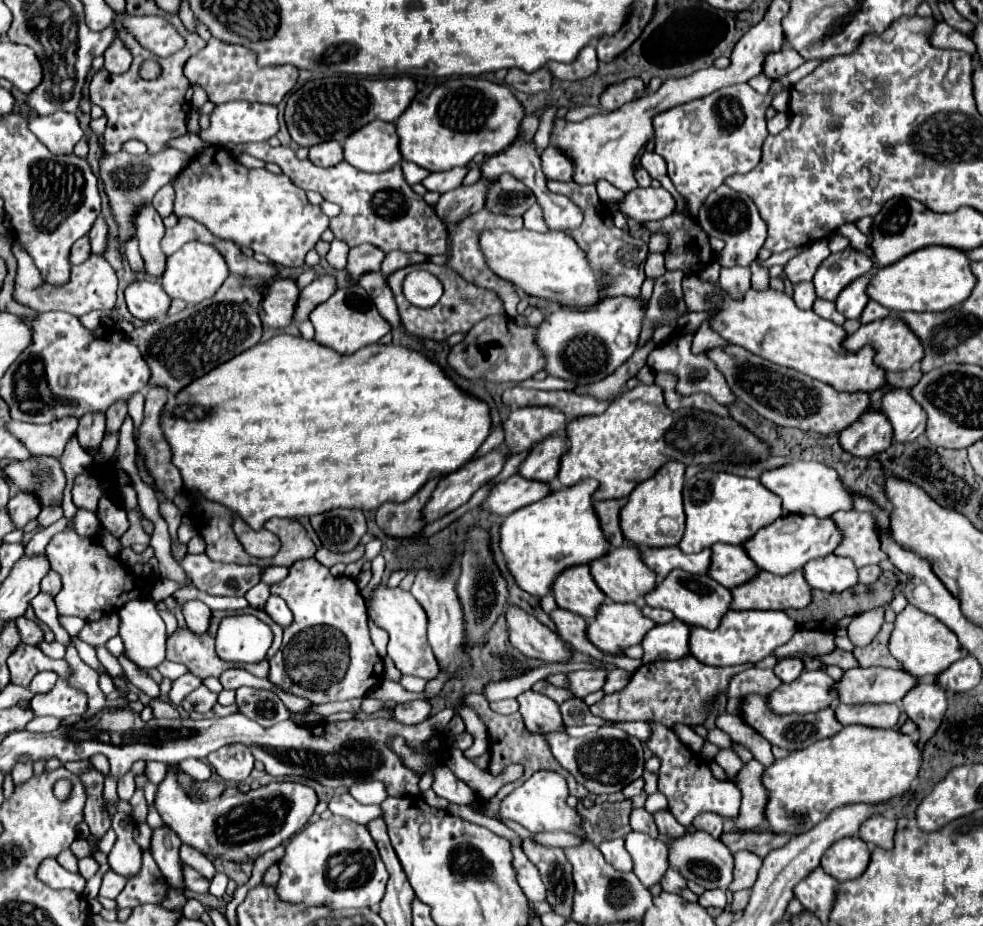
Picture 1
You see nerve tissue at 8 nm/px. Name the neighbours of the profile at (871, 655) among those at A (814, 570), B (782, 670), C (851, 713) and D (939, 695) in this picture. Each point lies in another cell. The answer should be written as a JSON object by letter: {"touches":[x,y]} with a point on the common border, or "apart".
{"A":"apart","B":"apart","C":"apart","D":"apart"}

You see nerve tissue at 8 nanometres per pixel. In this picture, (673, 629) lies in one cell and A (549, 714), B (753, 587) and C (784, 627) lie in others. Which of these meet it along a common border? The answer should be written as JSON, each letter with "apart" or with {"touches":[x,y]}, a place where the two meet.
{"A":"apart","B":"apart","C":{"touches":[688,640]}}

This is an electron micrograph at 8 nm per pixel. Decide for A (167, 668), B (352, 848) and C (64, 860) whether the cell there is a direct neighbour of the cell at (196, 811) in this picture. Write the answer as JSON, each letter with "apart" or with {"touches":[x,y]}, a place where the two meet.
{"A":"apart","B":{"touches":[297,832]},"C":"apart"}

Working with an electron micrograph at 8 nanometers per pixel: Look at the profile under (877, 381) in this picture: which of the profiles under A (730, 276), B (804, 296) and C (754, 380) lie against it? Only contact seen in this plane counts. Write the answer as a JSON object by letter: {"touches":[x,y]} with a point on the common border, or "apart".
{"A":{"touches":[737,300]},"B":{"touches":[797,305]},"C":{"touches":[797,371]}}

